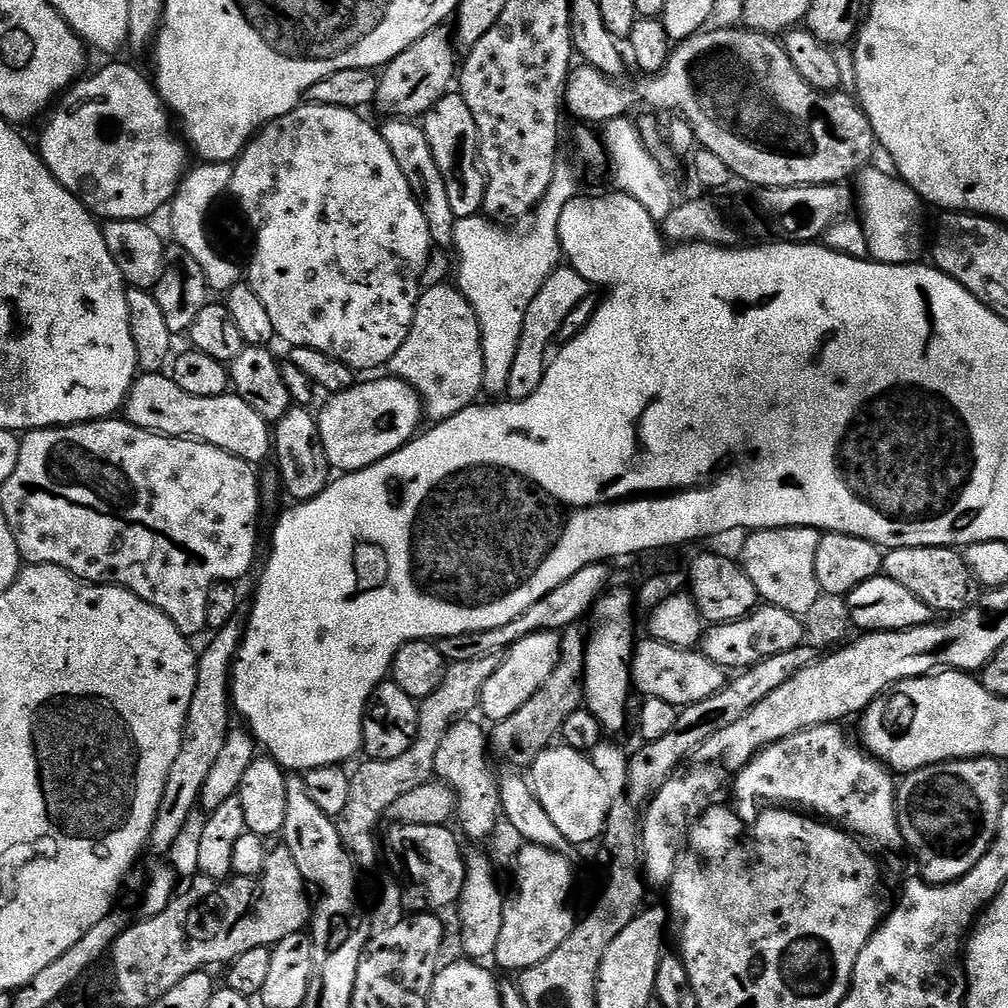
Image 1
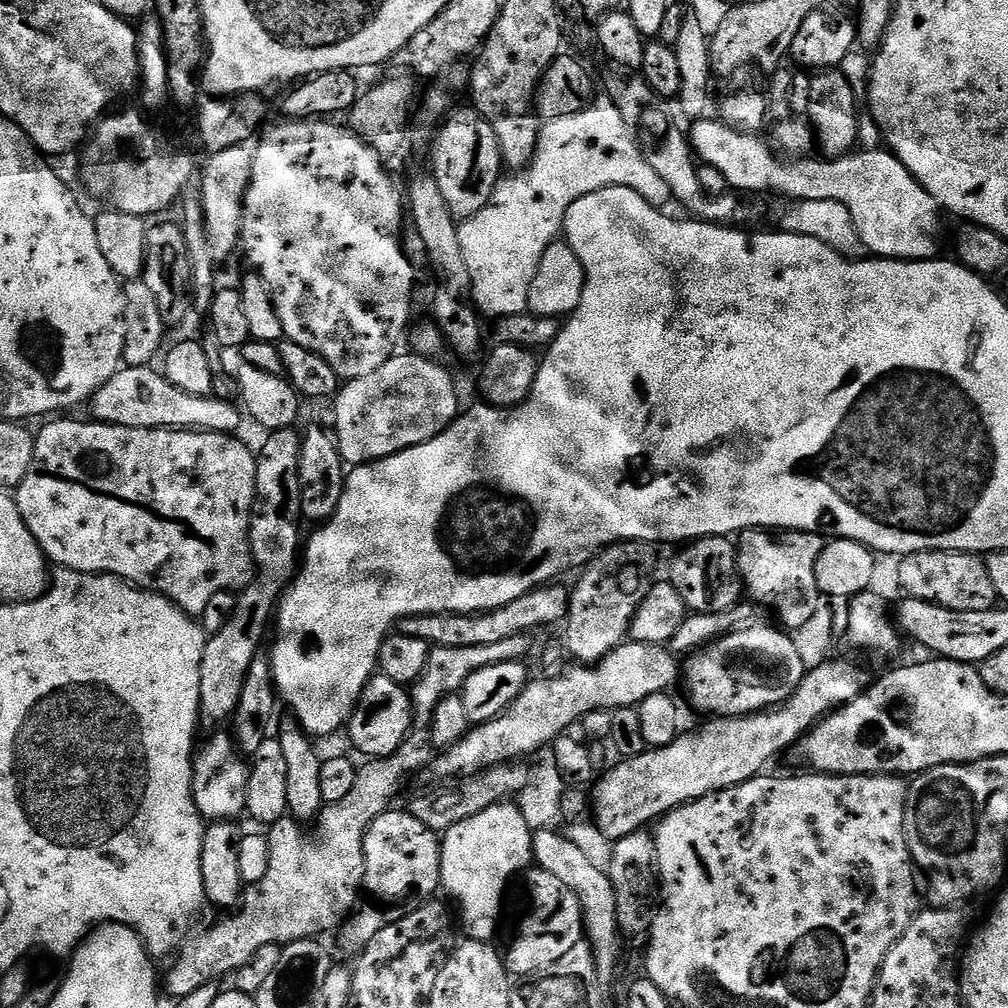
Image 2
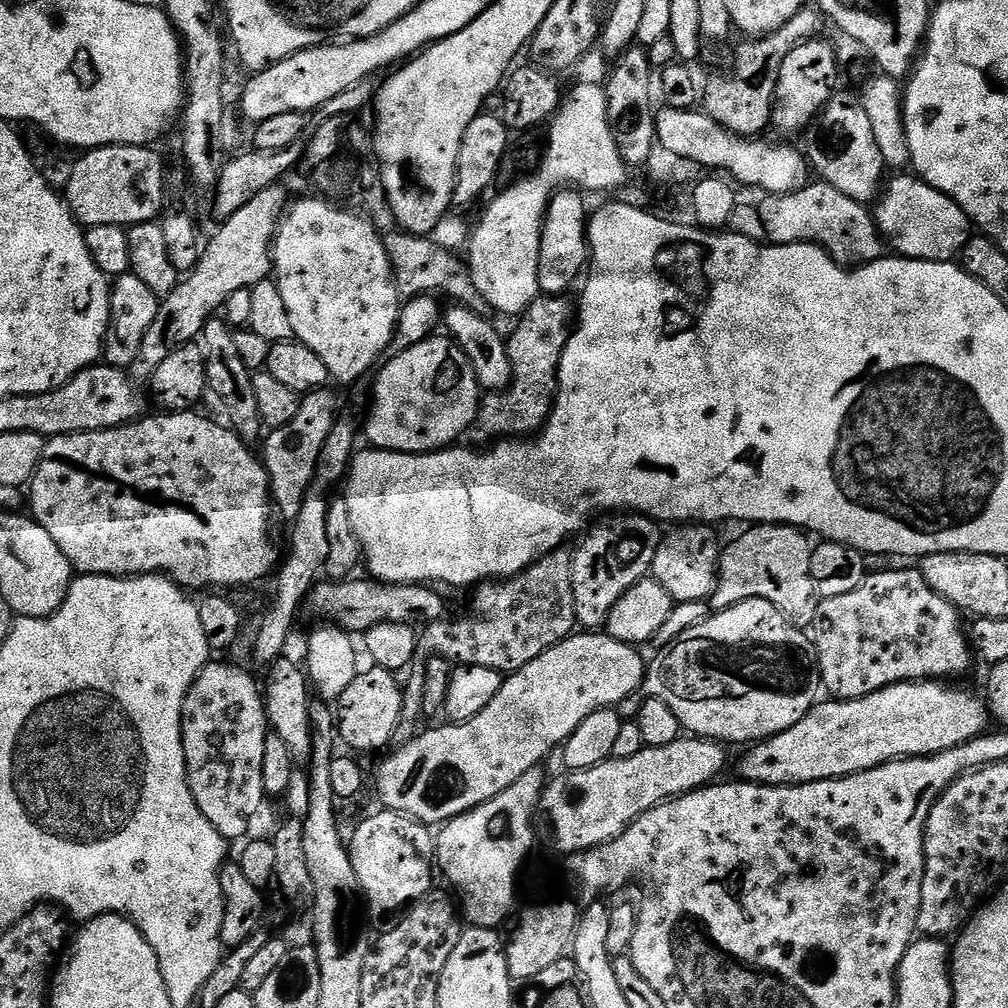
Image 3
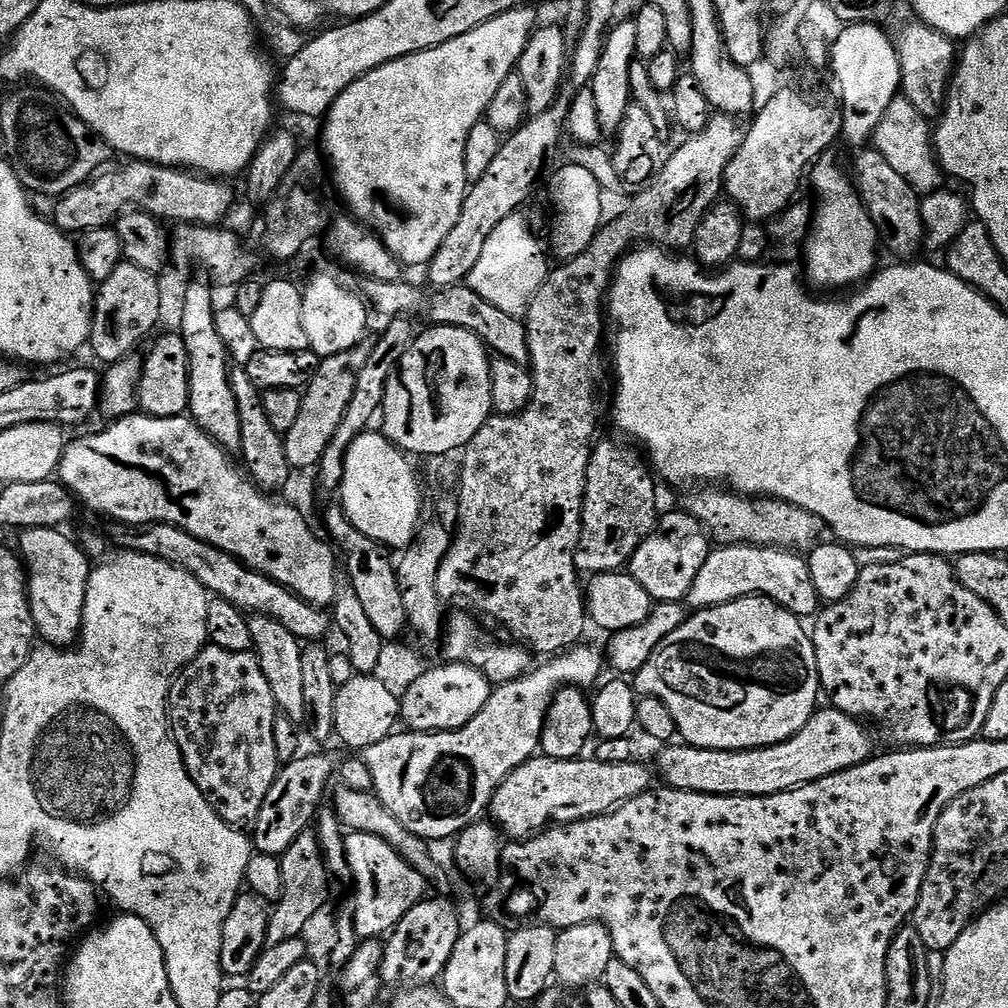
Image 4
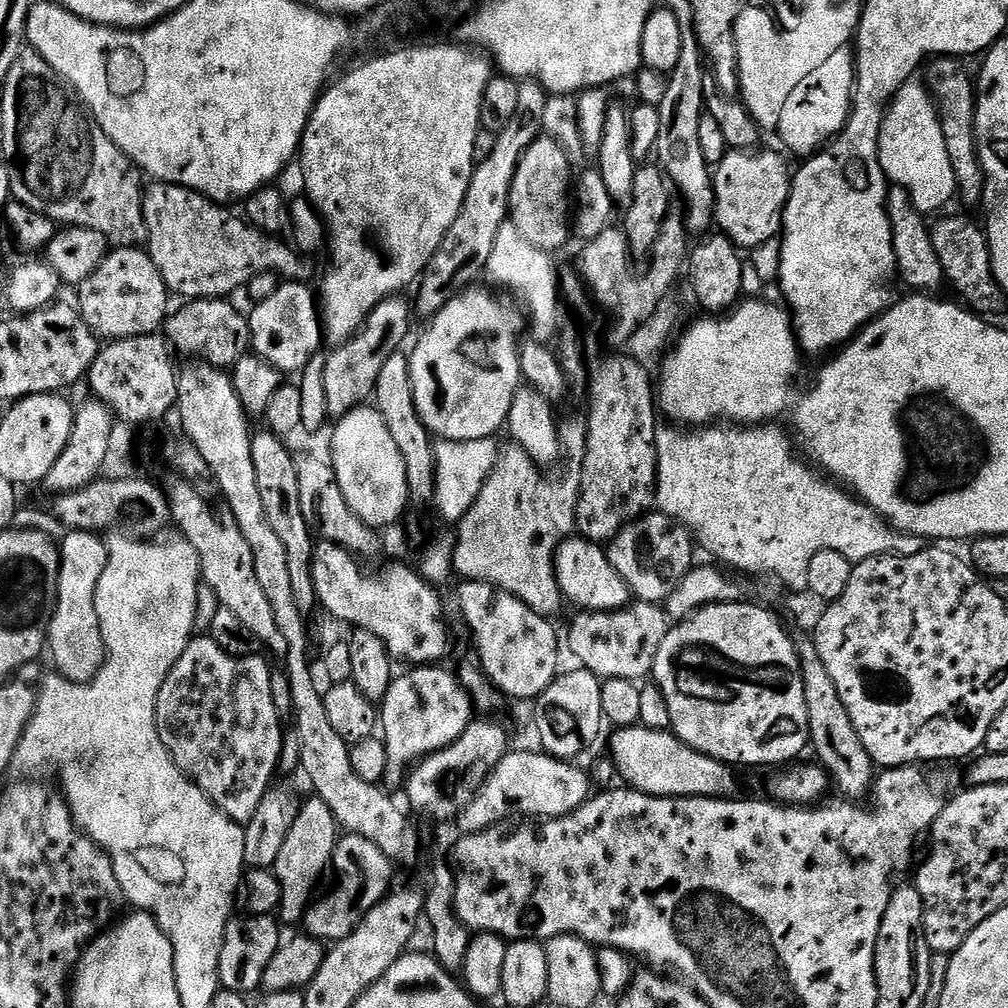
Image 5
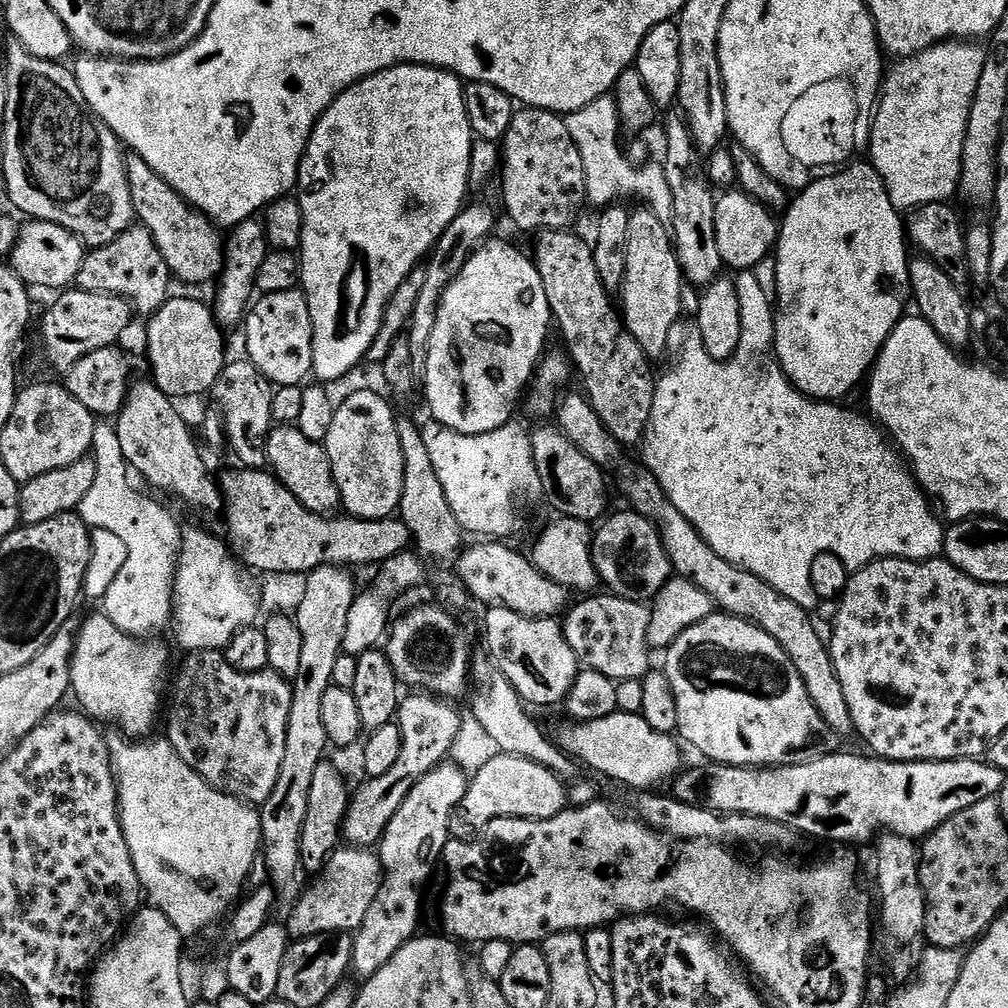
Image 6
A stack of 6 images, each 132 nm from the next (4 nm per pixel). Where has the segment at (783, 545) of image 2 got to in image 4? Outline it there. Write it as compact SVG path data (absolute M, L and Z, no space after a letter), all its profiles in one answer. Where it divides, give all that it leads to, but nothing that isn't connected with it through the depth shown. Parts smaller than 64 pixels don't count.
M758 544L713 547L706 562L702 562L702 570L698 570L698 578L694 578L694 584L690 586L686 604L689 609L699 610L729 604L746 596L773 600L799 618L811 617L817 611L818 597L814 590L814 578L810 578L807 559L786 548L762 548Z

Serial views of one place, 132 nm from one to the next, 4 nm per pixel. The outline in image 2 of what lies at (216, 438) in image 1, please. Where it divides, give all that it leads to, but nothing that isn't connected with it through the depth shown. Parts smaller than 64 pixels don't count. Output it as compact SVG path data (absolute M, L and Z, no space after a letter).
M121 367L120 371L95 392L90 401L91 419L102 424L130 426L131 428L175 428L177 430L199 430L202 432L235 433L242 412L235 403L221 400L215 395L195 396L178 390L164 377L163 371L155 367Z

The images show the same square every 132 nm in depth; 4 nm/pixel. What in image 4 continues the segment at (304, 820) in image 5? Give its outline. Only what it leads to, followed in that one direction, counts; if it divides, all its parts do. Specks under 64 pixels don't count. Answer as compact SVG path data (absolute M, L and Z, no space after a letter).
M305 830L294 838L284 854L279 857L282 890L268 917L268 944L295 940L304 936L306 922L317 910L325 907L328 896L328 875L326 861L321 853L315 831Z

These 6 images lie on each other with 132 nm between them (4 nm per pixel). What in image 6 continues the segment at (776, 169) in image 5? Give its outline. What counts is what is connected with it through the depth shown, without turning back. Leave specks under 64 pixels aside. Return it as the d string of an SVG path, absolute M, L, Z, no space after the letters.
M728 190L716 197L714 210L714 238L718 240L721 265L735 270L751 270L758 262L769 259L778 239L778 220L754 198L739 190Z

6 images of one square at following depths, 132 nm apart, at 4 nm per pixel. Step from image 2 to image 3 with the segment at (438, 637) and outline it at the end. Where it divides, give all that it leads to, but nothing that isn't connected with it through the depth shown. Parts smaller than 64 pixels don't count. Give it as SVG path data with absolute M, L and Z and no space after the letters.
M349 578L343 582L317 582L308 593L307 607L312 607L313 614L324 619L321 621L335 622L349 634L363 634L379 624L427 626L433 624L435 620L445 619L444 600L436 593L435 587L426 584L382 584L371 578L356 579Z

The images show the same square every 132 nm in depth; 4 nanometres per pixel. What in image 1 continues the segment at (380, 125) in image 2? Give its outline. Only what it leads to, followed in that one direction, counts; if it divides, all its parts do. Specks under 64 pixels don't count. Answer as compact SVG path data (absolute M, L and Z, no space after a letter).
M441 26L430 30L422 38L418 38L414 46L402 50L398 58L384 65L378 76L380 85L376 91L375 107L388 112L384 114L392 118L420 118L443 96L449 95L451 88L448 87L451 84L453 87L454 77L458 72L458 56L456 60L457 49L449 29L448 32L446 29L447 27Z

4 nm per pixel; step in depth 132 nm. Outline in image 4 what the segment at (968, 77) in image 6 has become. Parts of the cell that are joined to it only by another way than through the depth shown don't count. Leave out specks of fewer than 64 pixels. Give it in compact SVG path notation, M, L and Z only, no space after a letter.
M897 98L890 102L890 108L886 114L882 114L882 122L878 122L878 130L874 137L874 147L910 182L910 186L921 194L935 192L941 187L940 176L942 169L934 153L934 132L929 121L910 106L910 102L903 98Z

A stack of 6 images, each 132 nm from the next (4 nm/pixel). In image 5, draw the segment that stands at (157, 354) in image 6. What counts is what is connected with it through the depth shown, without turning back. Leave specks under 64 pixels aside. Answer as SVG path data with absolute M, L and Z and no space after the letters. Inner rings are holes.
M227 299L194 300L184 308L169 315L166 320L166 339L184 358L199 358L216 368L231 369L232 365L247 353L252 335L248 329L248 316L240 313ZM168 328L168 332L167 332Z

